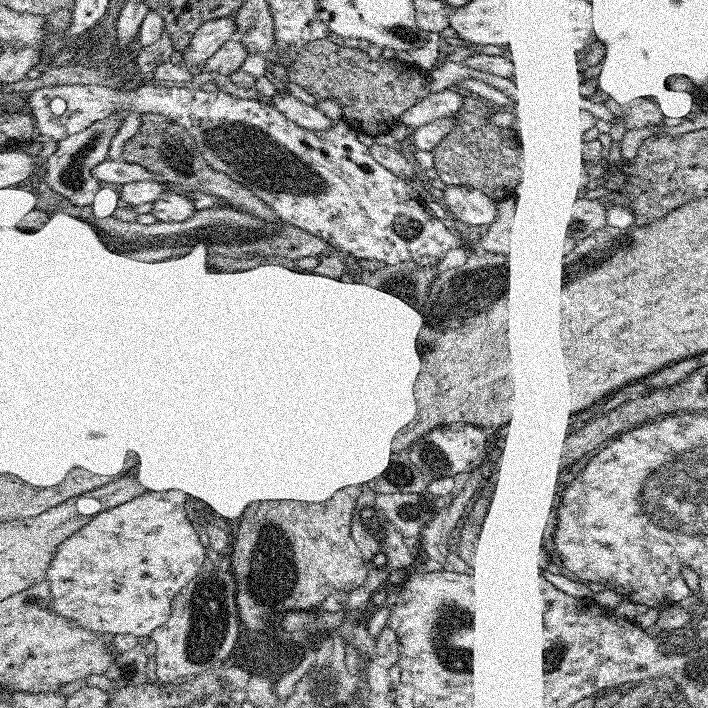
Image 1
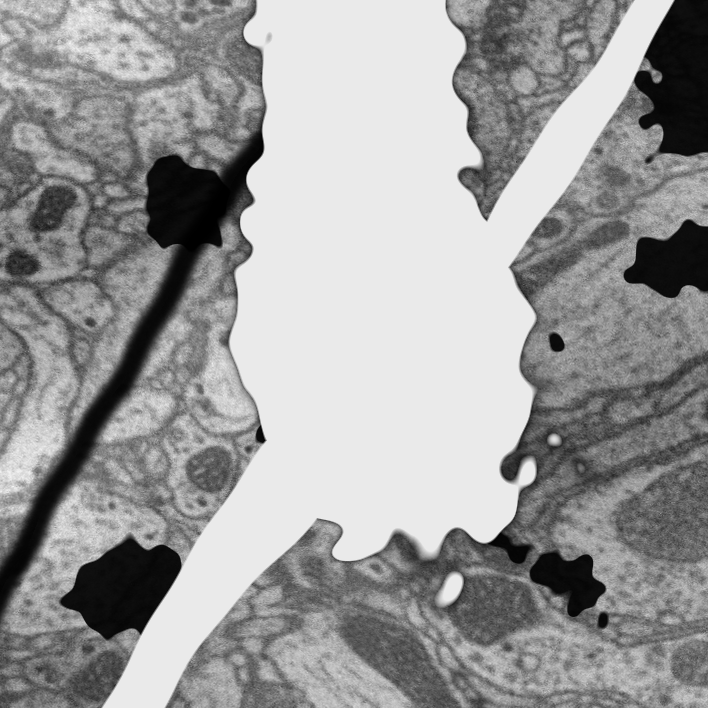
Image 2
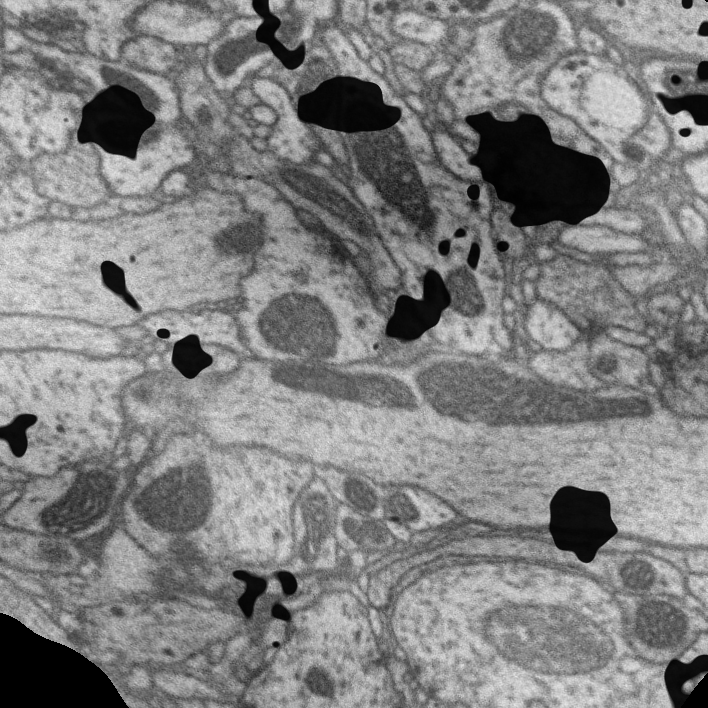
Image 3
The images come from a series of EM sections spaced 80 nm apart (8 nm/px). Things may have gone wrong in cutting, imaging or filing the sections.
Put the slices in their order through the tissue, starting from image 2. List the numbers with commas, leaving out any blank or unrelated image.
2, 1, 3

